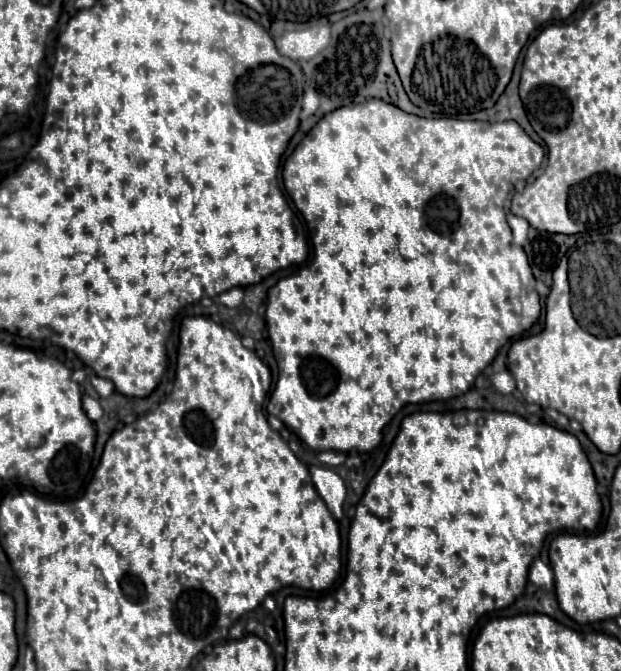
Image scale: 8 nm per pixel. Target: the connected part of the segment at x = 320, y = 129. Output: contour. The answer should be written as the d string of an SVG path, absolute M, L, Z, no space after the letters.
M372 98L360 106L342 106L326 114L306 134L306 138L286 158L286 192L308 222L314 258L296 274L278 280L266 298L266 326L278 362L278 382L266 410L292 428L302 442L314 450L372 450L382 440L382 428L404 406L428 400L448 400L464 394L476 376L494 360L496 352L514 336L528 330L540 316L540 298L528 258L520 246L512 242L512 230L506 222L504 202L512 184L526 180L540 168L544 150L536 144L518 122L480 122L456 118L420 118Z

